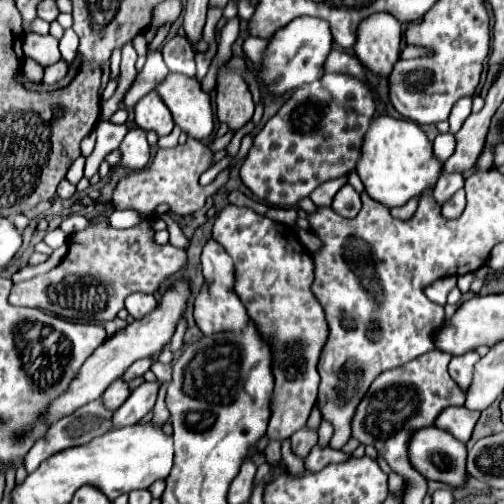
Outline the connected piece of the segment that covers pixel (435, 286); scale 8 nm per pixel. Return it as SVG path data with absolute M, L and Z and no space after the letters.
M442 277L438 281L434 281L430 287L426 287L426 297L438 305L446 305L446 297L450 293L450 289L456 287L456 277Z

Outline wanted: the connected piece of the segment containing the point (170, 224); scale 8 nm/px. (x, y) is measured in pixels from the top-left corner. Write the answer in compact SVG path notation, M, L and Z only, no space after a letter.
M168 213L162 214L160 218L162 218L167 224L167 230L170 233L169 243L171 243L172 245L178 248L187 250L190 241L183 234L179 225L170 217Z

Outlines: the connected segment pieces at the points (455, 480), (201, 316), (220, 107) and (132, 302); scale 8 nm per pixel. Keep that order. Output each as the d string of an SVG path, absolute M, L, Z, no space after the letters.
M434 425L416 429L416 433L412 433L408 443L408 461L426 479L436 479L452 487L460 487L466 481L466 445Z
M204 283L194 301L194 319L204 335L218 331L240 331L248 323L248 313L234 291L220 297L210 295L210 285Z
M228 65L220 67L218 73L218 85L216 85L216 117L220 123L226 123L230 127L230 131L238 131L242 129L254 115L254 101L252 95L248 91L248 85L242 79L242 73L238 69L230 69Z
M132 293L126 299L126 311L134 317L134 319L142 319L144 315L148 315L150 311L154 311L158 305L158 301L154 299L154 295L144 295L144 293Z

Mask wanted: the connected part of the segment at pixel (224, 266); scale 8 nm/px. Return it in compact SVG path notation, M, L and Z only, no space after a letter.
M208 239L202 249L204 279L212 285L212 295L220 295L224 289L232 289L232 259L216 239Z

